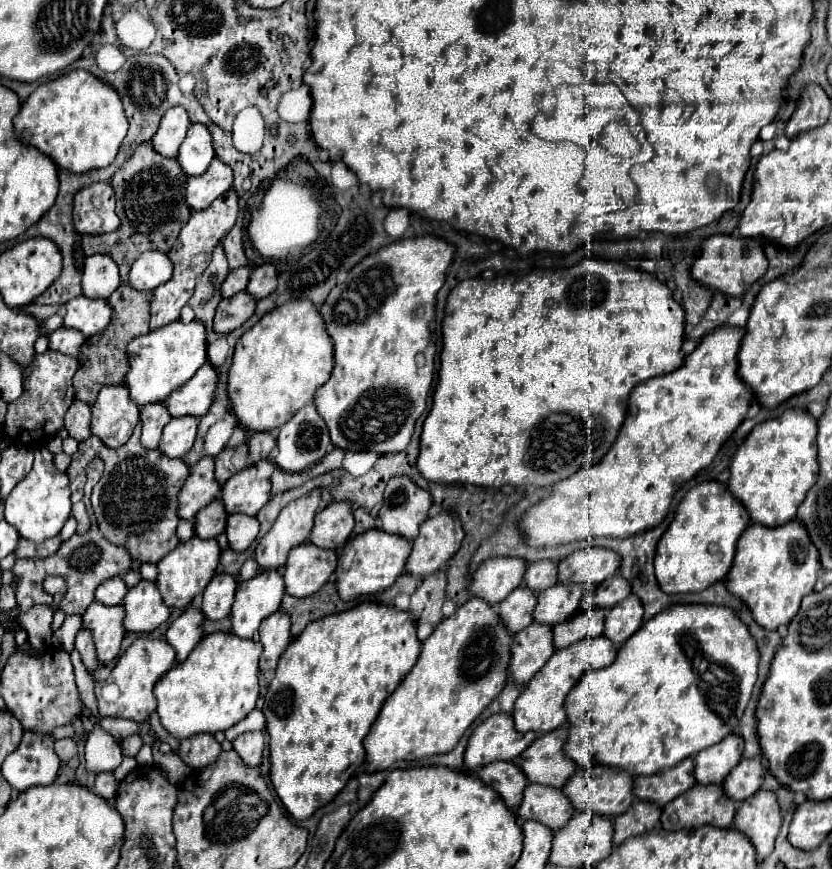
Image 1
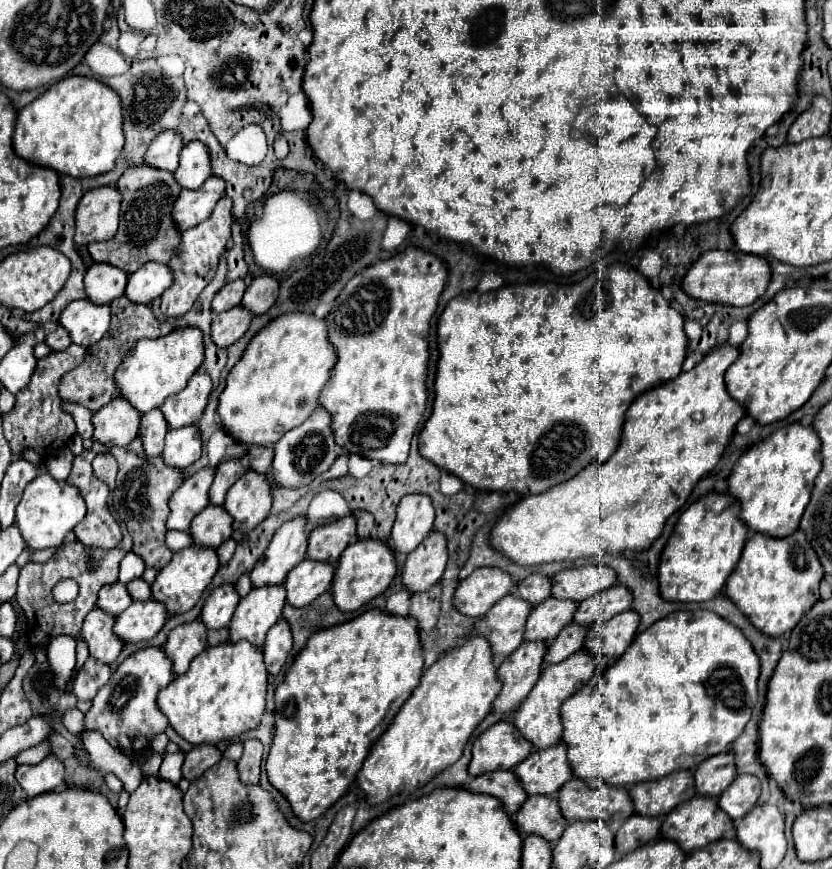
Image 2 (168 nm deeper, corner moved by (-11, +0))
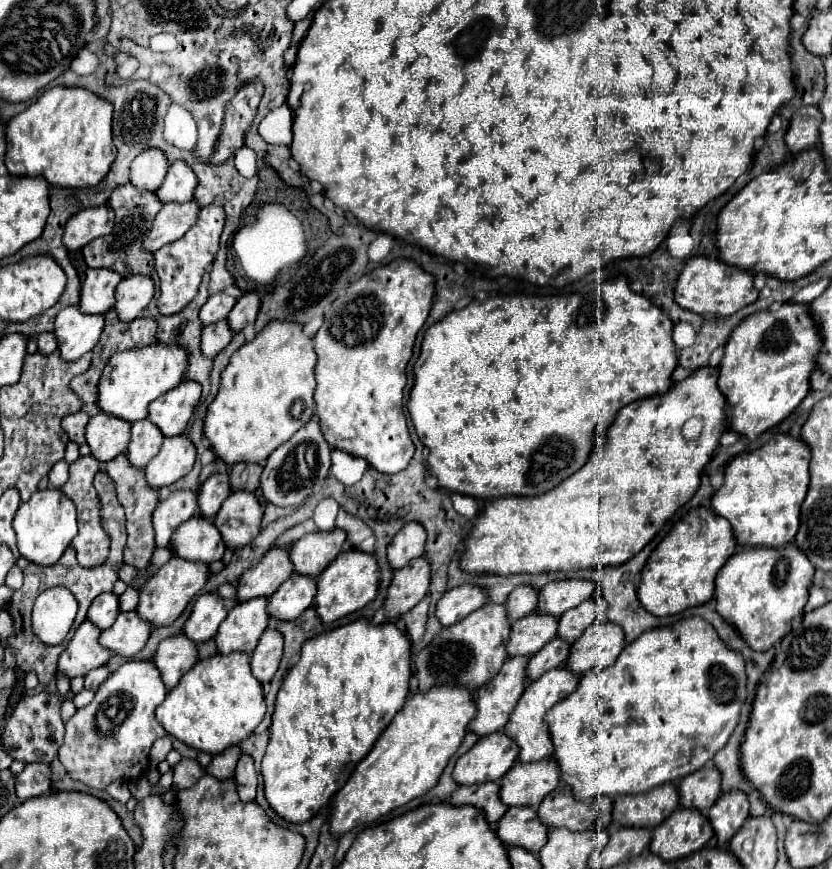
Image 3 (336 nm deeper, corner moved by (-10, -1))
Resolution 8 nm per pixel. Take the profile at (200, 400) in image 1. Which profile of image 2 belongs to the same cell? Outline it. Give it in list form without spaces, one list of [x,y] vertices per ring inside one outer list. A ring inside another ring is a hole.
[[[196,371],[180,393],[170,395],[168,401],[160,405],[160,411],[168,427],[178,429],[184,425],[192,425],[204,413],[210,391],[212,391],[210,377],[206,373]]]

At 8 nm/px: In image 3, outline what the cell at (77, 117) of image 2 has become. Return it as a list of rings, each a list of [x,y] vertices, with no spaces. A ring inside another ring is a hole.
[[[75,86],[45,90],[37,102],[7,122],[7,170],[23,176],[41,174],[61,188],[97,186],[115,160],[111,116],[111,102],[91,90]]]

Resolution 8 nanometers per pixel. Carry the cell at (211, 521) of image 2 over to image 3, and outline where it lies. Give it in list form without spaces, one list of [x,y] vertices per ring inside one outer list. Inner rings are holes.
[[[193,516],[183,522],[171,538],[171,548],[185,560],[205,564],[221,560],[225,552],[223,538],[219,530],[215,530],[215,522],[203,516]]]

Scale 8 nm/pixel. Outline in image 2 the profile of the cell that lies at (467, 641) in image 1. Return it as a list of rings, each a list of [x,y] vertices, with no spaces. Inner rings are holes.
[[[484,637],[466,639],[460,647],[426,669],[418,687],[400,707],[384,735],[376,739],[356,775],[356,787],[364,793],[366,803],[376,807],[398,793],[412,793],[456,763],[462,757],[470,733],[490,713],[498,693],[500,681],[496,677],[490,645]]]

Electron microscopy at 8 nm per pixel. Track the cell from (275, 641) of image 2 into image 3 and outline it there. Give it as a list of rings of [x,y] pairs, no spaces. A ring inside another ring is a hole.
[[[267,628],[251,654],[251,670],[259,682],[269,682],[281,662],[283,656],[283,634],[275,628]]]

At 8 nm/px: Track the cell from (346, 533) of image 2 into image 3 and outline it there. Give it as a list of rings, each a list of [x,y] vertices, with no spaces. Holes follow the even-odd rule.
[[[339,528],[305,534],[291,546],[291,562],[295,572],[317,578],[339,556],[345,542],[347,536]]]

